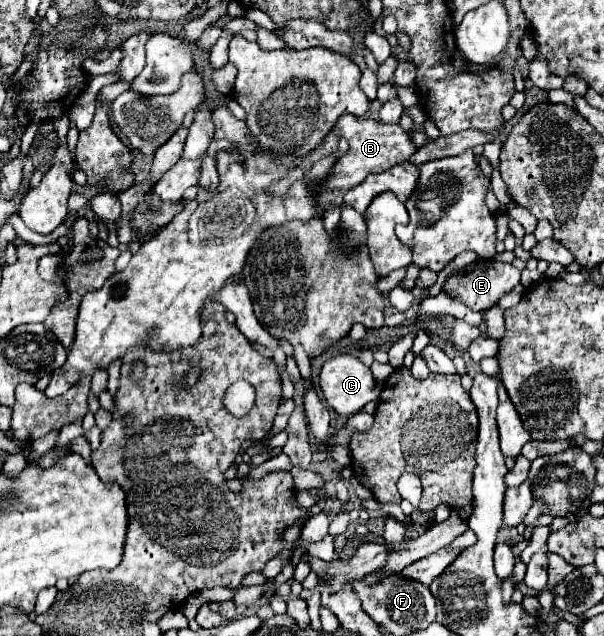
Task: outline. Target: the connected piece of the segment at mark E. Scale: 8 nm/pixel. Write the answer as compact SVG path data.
M479 259L463 269L457 269L453 275L449 275L447 281L443 283L443 291L449 297L461 299L473 311L485 311L485 309L497 305L499 299L519 283L519 275L521 275L521 271L515 269L511 263L501 263L495 259L487 259L487 261Z

